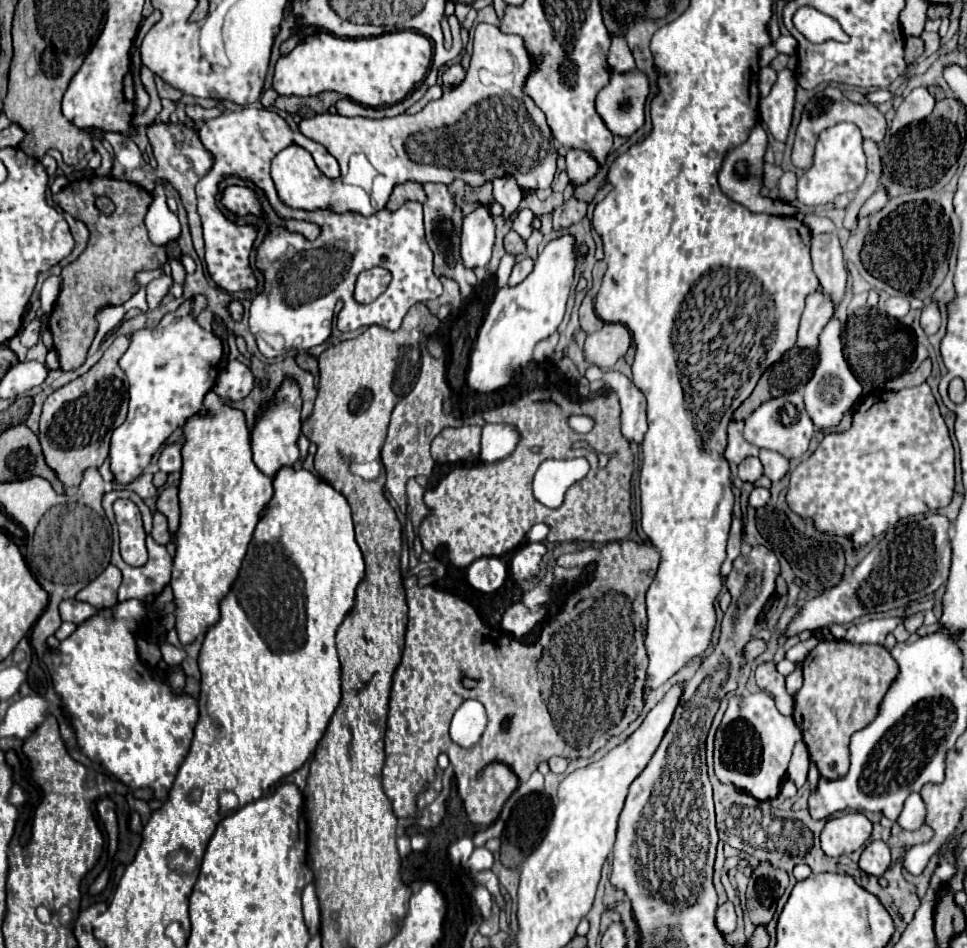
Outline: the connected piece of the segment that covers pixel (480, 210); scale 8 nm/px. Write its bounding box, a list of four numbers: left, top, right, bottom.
[460,205,494,269]

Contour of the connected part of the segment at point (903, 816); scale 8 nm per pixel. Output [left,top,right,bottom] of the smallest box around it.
[898,793,926,829]

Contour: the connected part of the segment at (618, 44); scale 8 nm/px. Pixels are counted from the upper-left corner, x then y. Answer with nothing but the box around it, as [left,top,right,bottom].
[608,35,634,71]

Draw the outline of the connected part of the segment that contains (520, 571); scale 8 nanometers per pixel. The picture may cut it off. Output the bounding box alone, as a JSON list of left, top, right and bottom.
[510,543,546,579]

